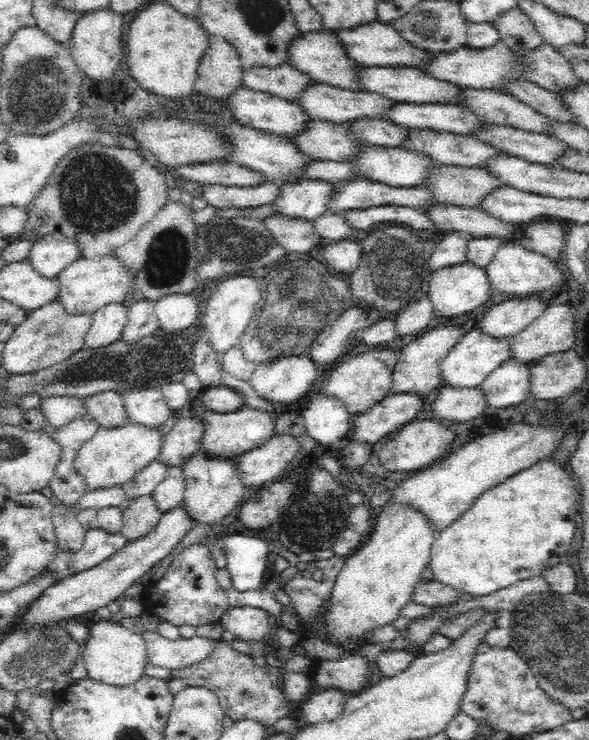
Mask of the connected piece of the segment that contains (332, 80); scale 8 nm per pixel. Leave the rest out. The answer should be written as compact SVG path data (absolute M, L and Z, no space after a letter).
M325 30L323 33L302 33L300 38L294 40L294 44L290 46L289 64L294 65L303 74L312 76L319 83L345 90L365 91L361 78L362 66L350 57L348 49L342 43L342 39L332 32Z

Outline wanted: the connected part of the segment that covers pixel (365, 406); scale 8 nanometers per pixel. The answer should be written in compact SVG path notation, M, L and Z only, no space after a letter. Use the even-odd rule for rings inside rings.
M379 347L356 355L347 362L339 363L334 370L328 373L328 378L324 381L328 383L328 386L322 388L322 394L338 399L352 417L366 412L378 404L378 401L384 400L391 394L392 369L397 361L395 354L392 350Z

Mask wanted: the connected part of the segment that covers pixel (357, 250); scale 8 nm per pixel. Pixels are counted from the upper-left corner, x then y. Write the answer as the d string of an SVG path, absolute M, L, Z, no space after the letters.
M349 238L331 241L322 248L326 265L334 274L354 274L358 270L361 259L361 246Z

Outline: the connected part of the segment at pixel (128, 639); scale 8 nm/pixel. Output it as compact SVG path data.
M97 619L86 631L85 645L80 659L86 667L87 677L109 685L127 685L144 675L149 662L144 637L118 623L108 619Z

